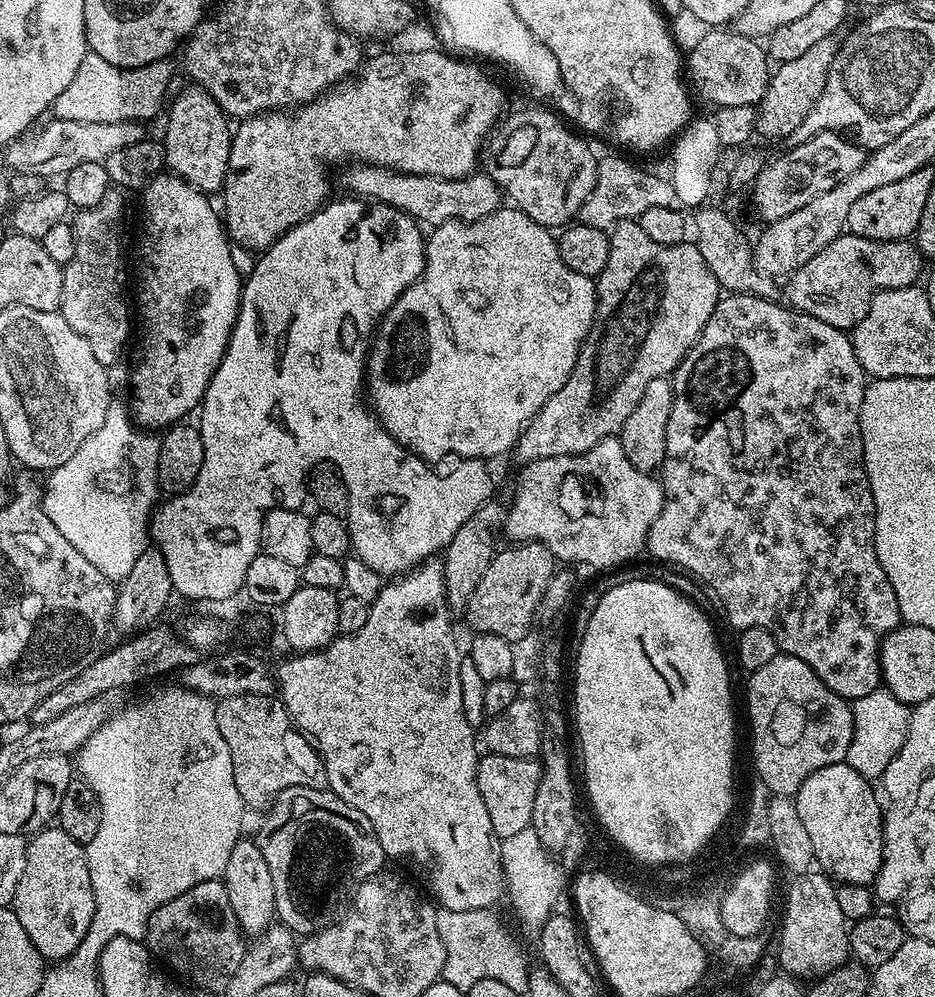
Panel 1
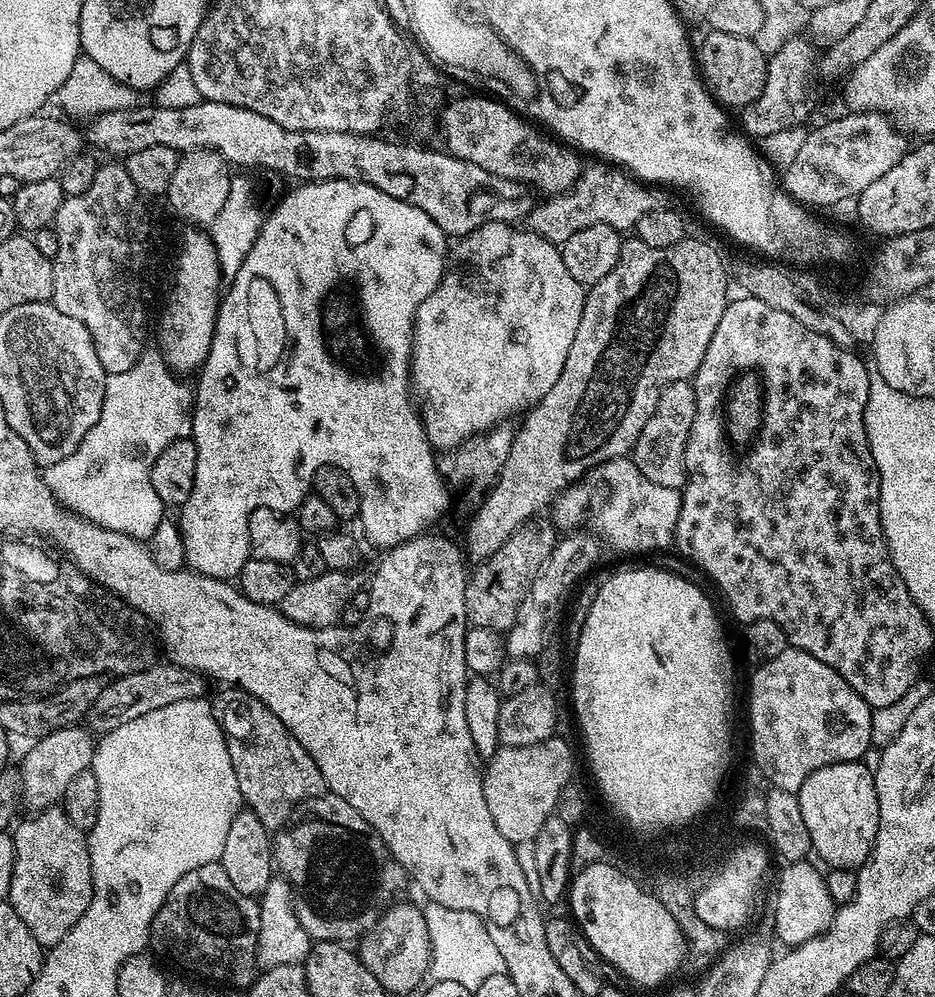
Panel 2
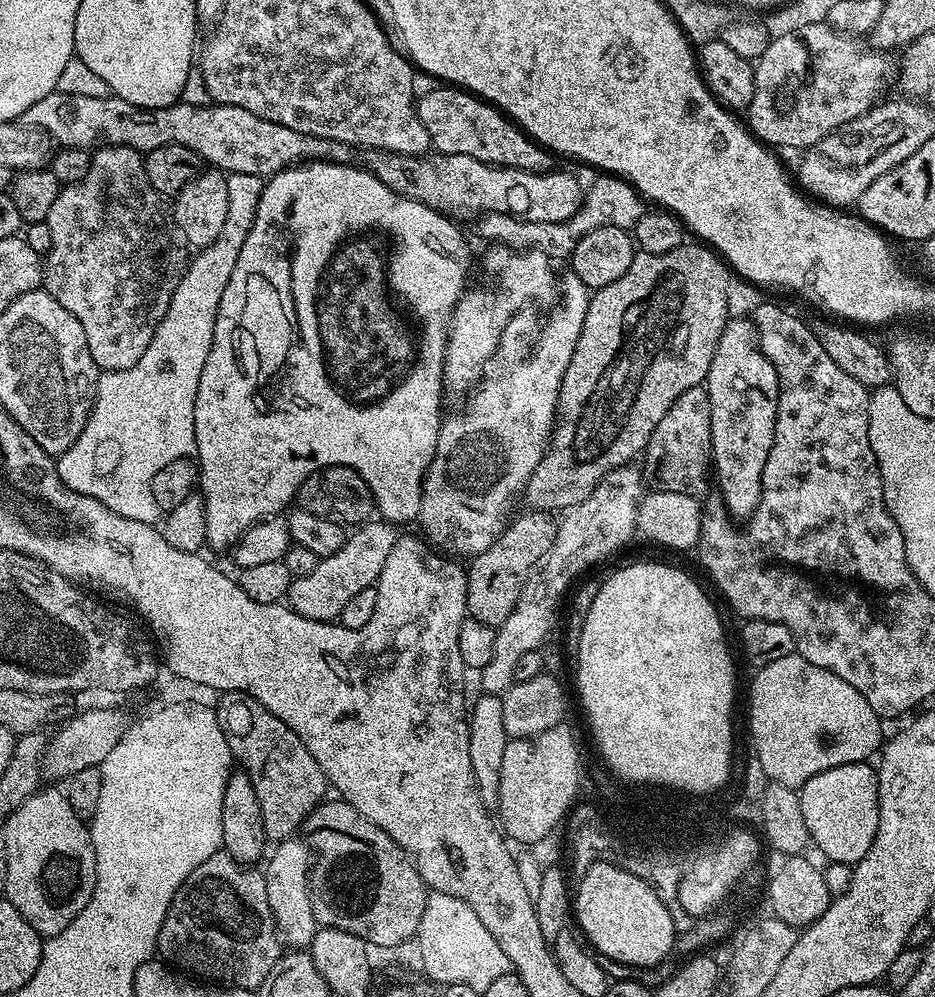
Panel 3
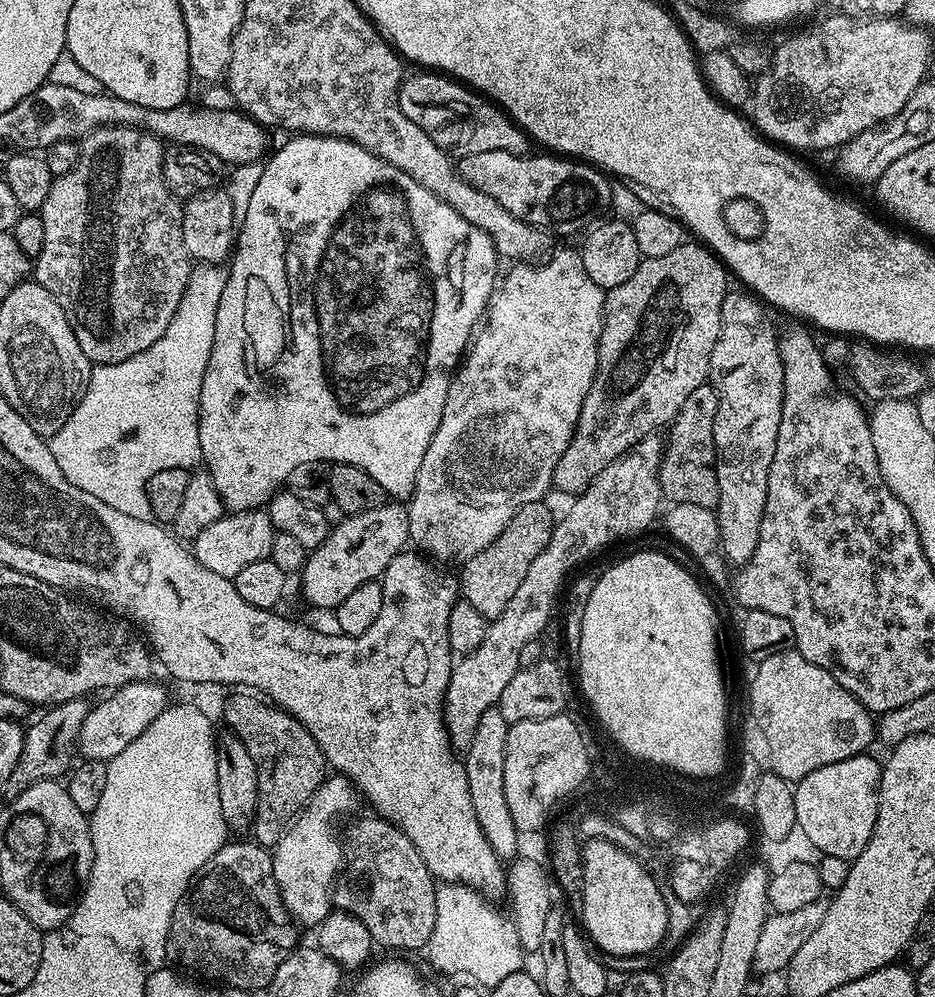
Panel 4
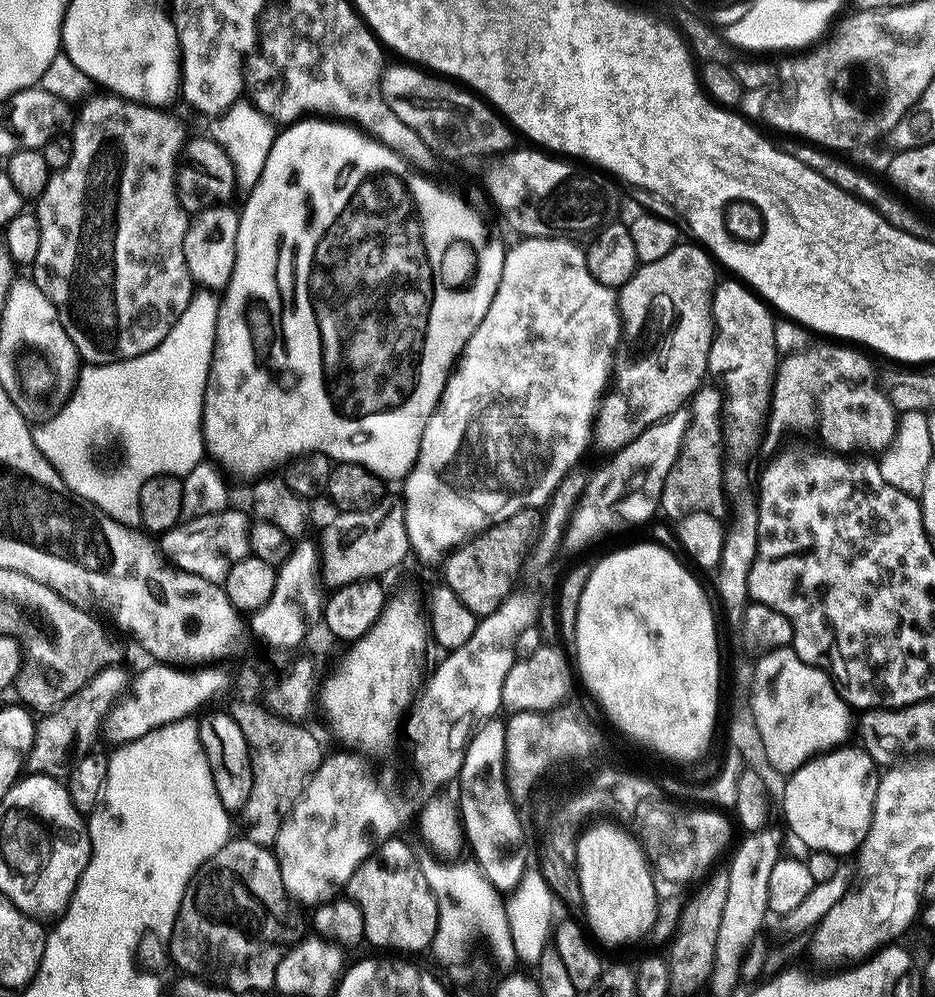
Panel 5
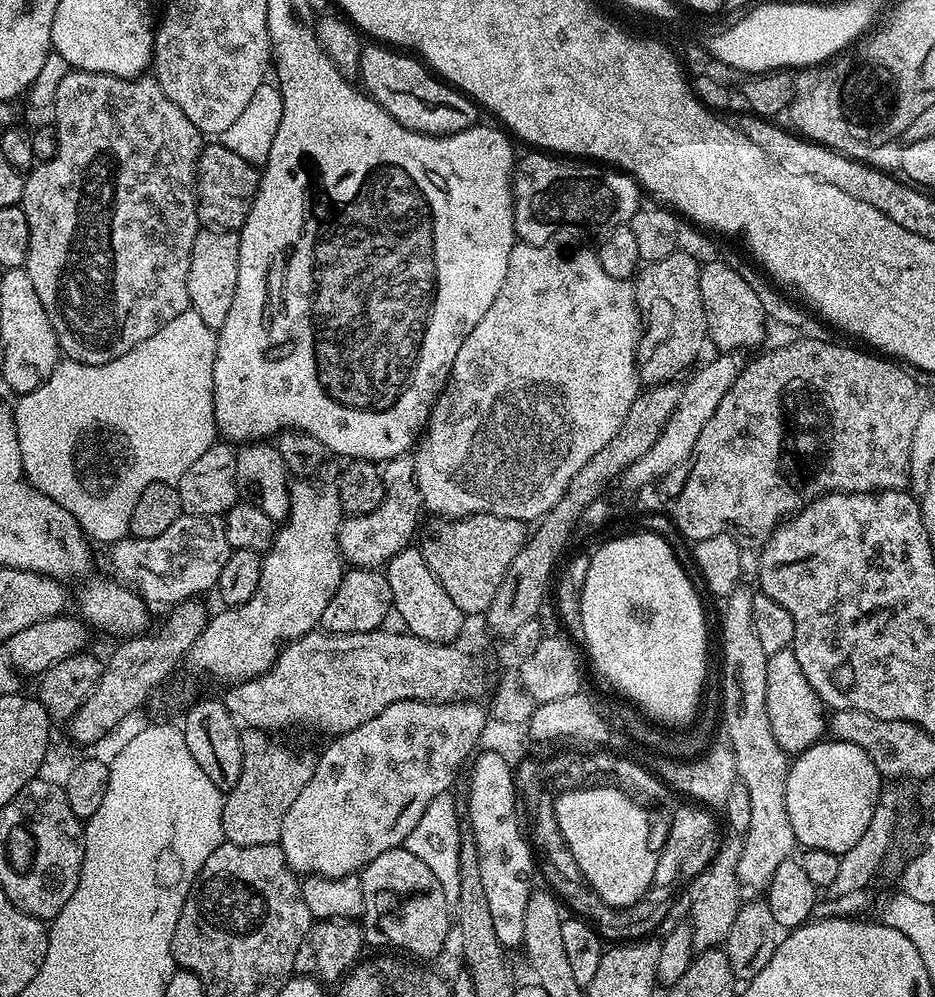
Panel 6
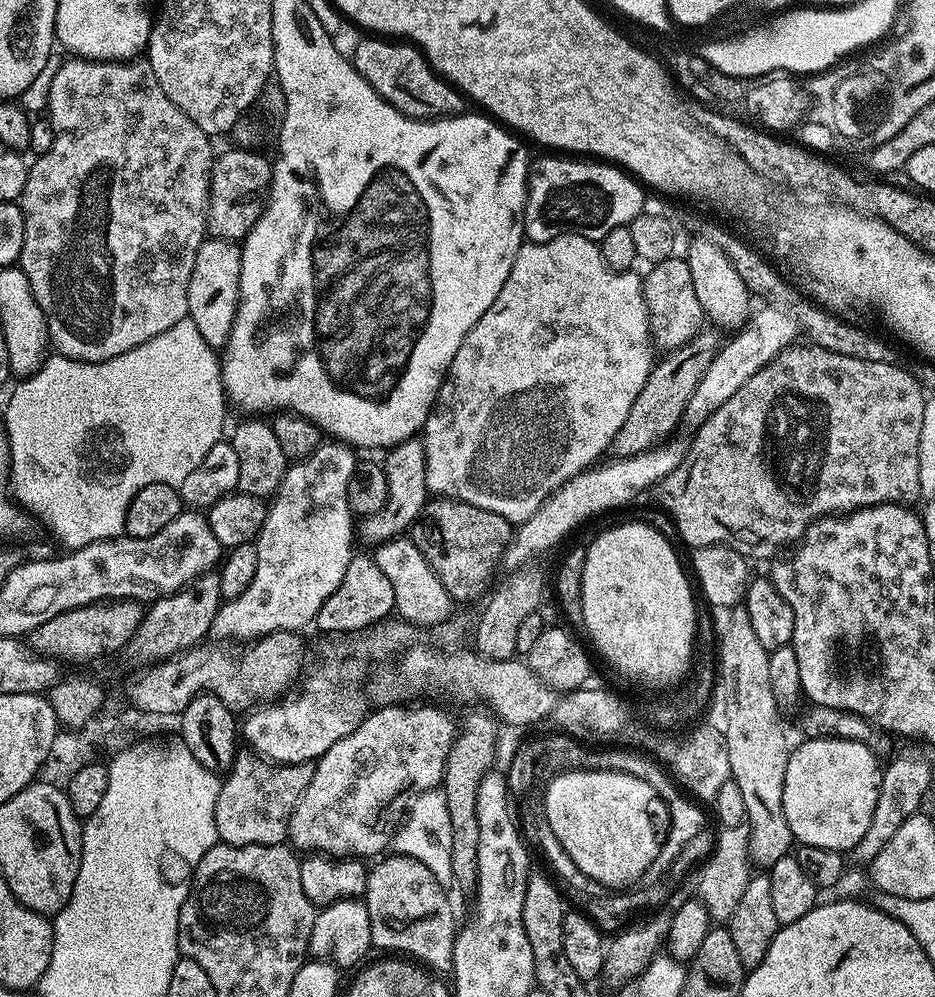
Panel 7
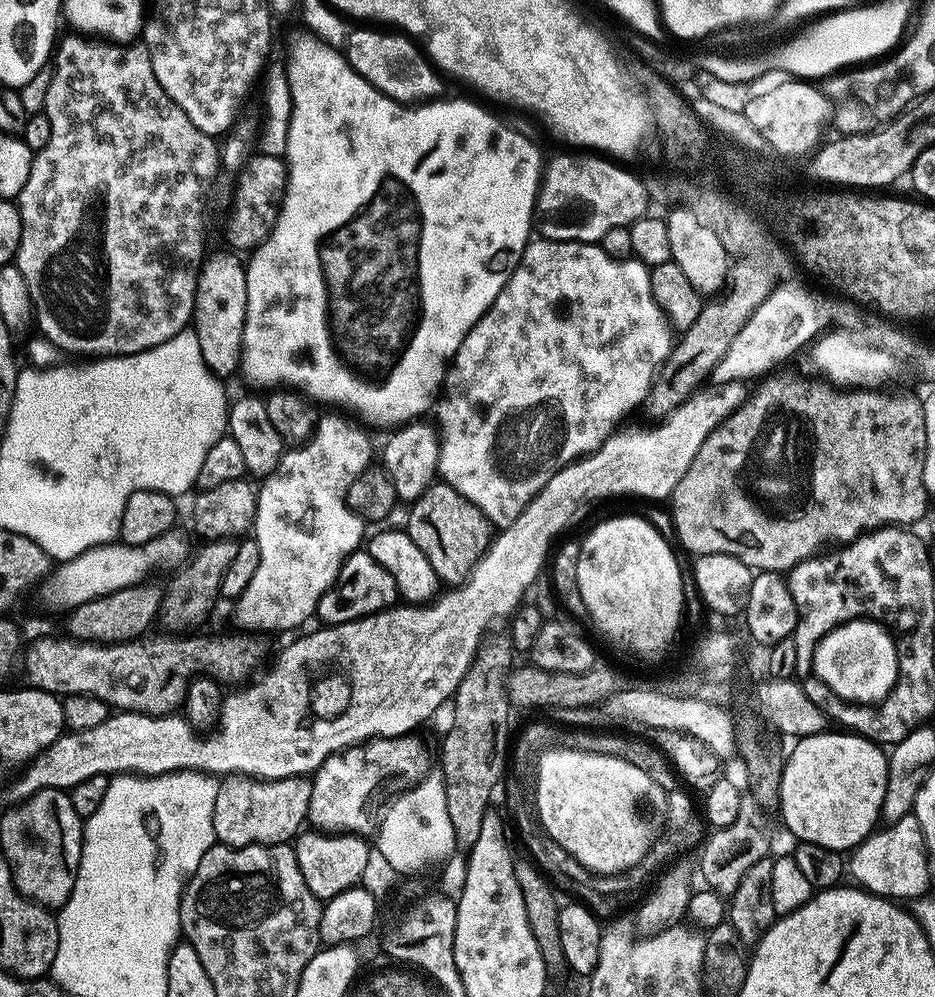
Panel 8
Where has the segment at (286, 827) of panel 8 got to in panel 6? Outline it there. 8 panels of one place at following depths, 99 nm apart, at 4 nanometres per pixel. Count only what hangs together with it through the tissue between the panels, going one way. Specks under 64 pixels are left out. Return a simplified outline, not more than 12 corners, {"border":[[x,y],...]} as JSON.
{"border":[[267,731],[240,734],[242,774],[222,830],[238,846],[279,844],[317,757]]}

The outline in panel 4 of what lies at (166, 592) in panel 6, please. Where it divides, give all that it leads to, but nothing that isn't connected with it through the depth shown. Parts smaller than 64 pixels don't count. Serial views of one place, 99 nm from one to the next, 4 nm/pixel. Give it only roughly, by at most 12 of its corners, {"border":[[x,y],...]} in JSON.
{"border":[[267,511],[233,512],[191,541],[206,570],[235,581],[267,560]]}

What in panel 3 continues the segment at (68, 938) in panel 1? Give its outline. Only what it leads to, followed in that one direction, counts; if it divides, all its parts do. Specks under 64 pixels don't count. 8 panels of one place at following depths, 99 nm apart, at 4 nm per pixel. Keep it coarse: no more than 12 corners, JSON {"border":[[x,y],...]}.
{"border":[[59,787],[2,825],[3,895],[42,938],[90,902],[89,825]]}

